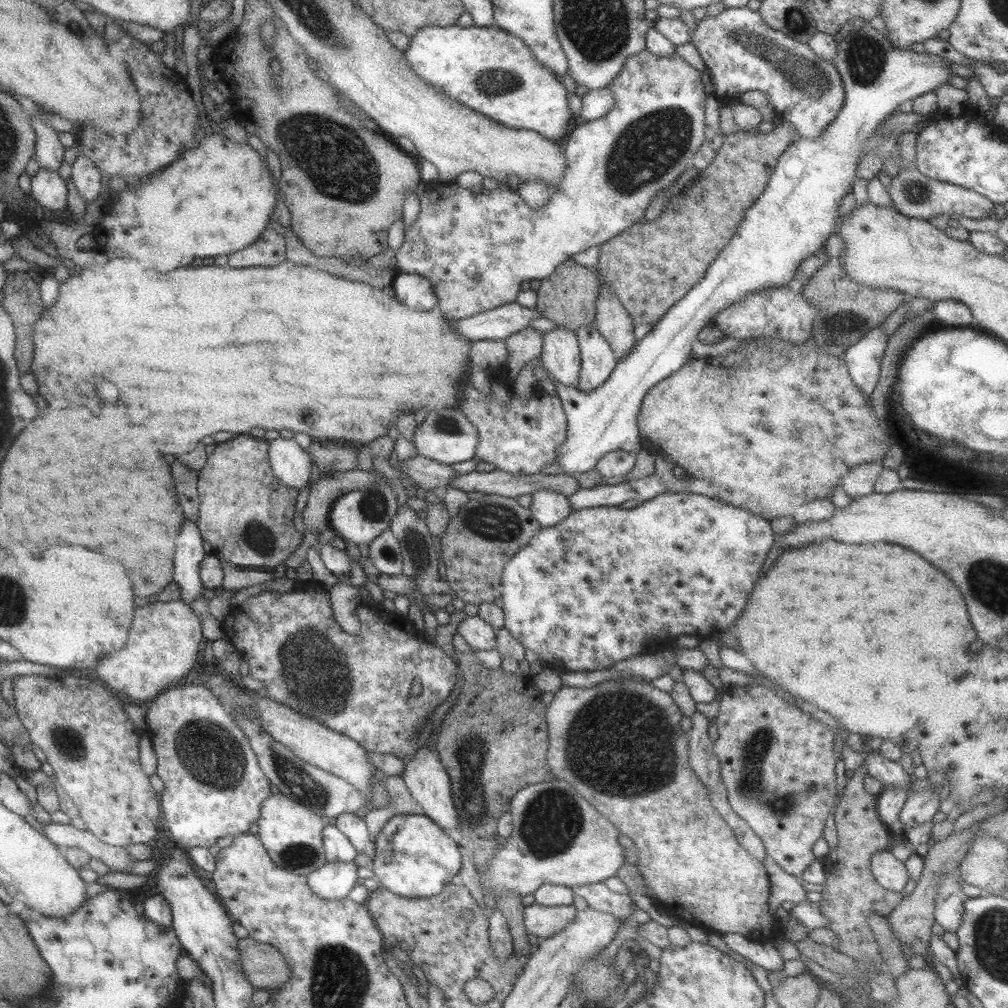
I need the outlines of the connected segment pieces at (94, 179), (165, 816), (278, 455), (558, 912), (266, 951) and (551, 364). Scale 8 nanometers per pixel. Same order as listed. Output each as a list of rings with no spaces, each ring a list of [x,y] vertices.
[[[79,153],[72,163],[70,178],[73,180],[73,186],[75,186],[84,202],[91,202],[91,200],[95,200],[99,196],[102,187],[99,184],[101,182],[101,172],[83,154]]]
[[[181,683],[169,686],[159,693],[152,701],[150,701],[149,708],[145,713],[146,730],[145,734],[152,740],[152,748],[156,755],[156,770],[155,775],[163,782],[164,791],[159,794],[160,804],[160,820],[167,826],[167,832],[171,840],[176,845],[182,848],[188,848],[191,846],[201,846],[201,848],[207,848],[213,846],[217,838],[223,838],[223,836],[239,836],[239,834],[247,833],[249,826],[257,822],[260,816],[261,802],[268,798],[271,793],[269,788],[270,781],[263,775],[263,772],[258,766],[255,754],[252,752],[248,740],[243,734],[241,728],[236,724],[232,715],[228,712],[227,708],[217,700],[217,697],[209,692],[209,689],[203,688],[203,686],[183,686]]]
[[[277,437],[267,440],[268,461],[275,478],[289,488],[299,491],[310,482],[309,454],[293,438]]]
[[[532,903],[524,906],[523,924],[529,934],[539,939],[547,939],[563,930],[563,927],[575,919],[575,906],[543,906]]]
[[[248,936],[237,939],[241,954],[241,974],[256,990],[277,990],[291,977],[285,958],[273,948],[273,944],[257,942]]]
[[[555,328],[543,336],[540,362],[555,382],[577,389],[581,370],[580,350],[573,332]]]

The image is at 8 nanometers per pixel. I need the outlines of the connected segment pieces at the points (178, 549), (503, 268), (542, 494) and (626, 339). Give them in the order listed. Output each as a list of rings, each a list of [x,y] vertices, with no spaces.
[[[193,520],[183,524],[179,536],[175,536],[175,560],[172,580],[181,592],[180,600],[189,605],[204,592],[199,576],[199,562],[203,560],[203,538]]]
[[[643,49],[633,56],[629,56],[623,64],[622,70],[617,73],[617,76],[607,84],[607,89],[613,93],[615,104],[613,108],[599,116],[599,118],[591,121],[585,121],[583,124],[577,125],[573,128],[571,134],[565,142],[563,148],[563,158],[565,158],[565,171],[561,175],[559,185],[555,187],[555,191],[550,196],[547,204],[542,207],[529,207],[523,199],[516,192],[512,192],[506,185],[495,187],[495,189],[485,189],[479,186],[476,189],[461,188],[454,181],[441,182],[432,180],[426,183],[423,195],[418,197],[420,209],[417,219],[404,230],[403,243],[399,245],[399,249],[394,252],[394,259],[397,269],[400,273],[411,272],[418,276],[423,276],[430,281],[433,287],[435,297],[437,298],[437,305],[441,314],[452,320],[459,320],[459,318],[467,318],[479,314],[479,312],[492,310],[493,308],[514,302],[517,294],[520,292],[519,287],[523,281],[537,280],[550,276],[555,268],[569,259],[573,254],[587,250],[589,246],[599,246],[603,242],[613,238],[613,236],[623,232],[627,226],[631,226],[635,221],[641,220],[644,212],[651,199],[658,193],[658,191],[671,186],[677,176],[681,172],[685,172],[687,168],[691,167],[691,160],[693,160],[693,153],[697,151],[703,137],[705,137],[705,101],[706,94],[703,91],[703,83],[701,83],[700,72],[695,68],[689,66],[685,60],[677,55],[675,52],[671,56],[655,56],[651,52]]]
[[[541,488],[529,495],[531,495],[530,512],[543,527],[561,522],[572,511],[566,495],[561,492]]]
[[[599,283],[599,295],[595,302],[594,326],[609,344],[616,360],[621,360],[636,346],[632,318],[614,298],[606,285]]]

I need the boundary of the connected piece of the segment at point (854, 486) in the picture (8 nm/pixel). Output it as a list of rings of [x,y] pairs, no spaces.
[[[881,461],[855,466],[847,471],[847,475],[841,477],[842,490],[852,499],[871,494],[874,492],[875,481],[882,470]]]

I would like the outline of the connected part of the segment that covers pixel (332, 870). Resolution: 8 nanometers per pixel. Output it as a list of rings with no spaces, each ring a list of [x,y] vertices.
[[[353,861],[325,863],[305,876],[309,889],[324,900],[347,897],[357,880],[357,866]]]

